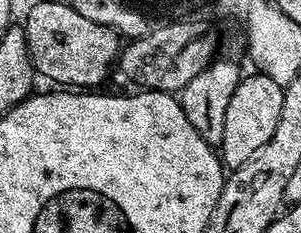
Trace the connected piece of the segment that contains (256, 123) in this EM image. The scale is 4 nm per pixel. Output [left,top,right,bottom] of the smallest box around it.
[221,71,283,170]

